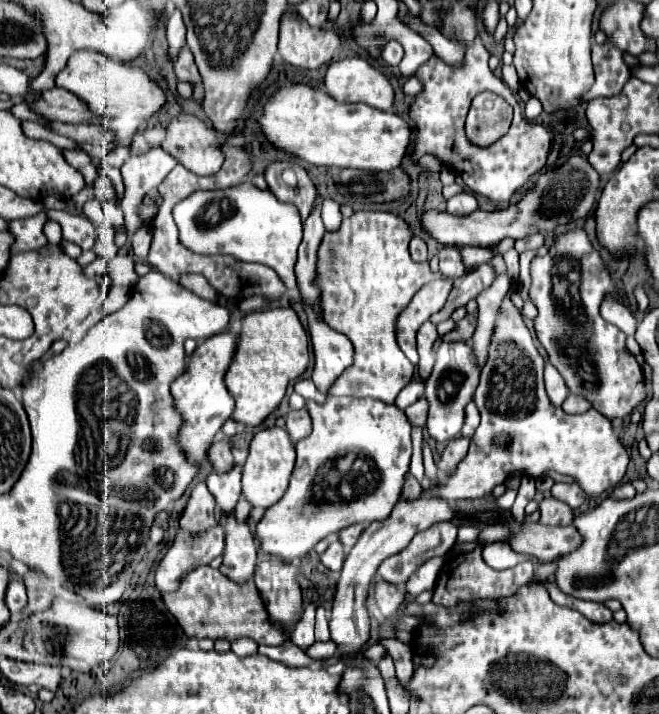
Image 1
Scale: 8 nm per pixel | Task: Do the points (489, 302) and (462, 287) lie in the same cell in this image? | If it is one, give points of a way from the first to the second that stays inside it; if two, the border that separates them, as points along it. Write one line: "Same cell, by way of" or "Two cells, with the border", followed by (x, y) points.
Two cells, with the border (476, 301), (484, 291), (488, 291), (496, 283), (497, 276), (499, 275), (498, 270), (488, 263)

